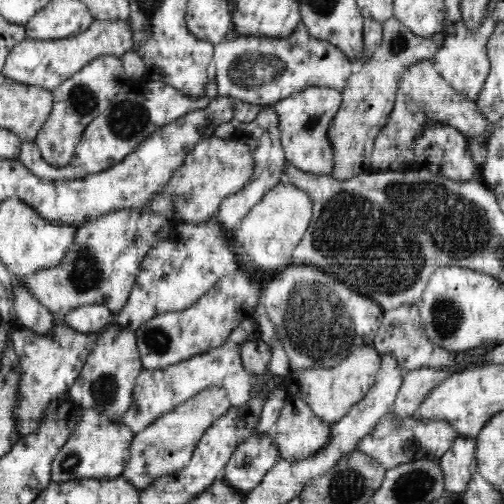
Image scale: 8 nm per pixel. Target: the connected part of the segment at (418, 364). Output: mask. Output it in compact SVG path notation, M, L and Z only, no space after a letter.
M403 305L392 311L383 311L383 322L377 331L372 345L376 348L381 358L392 355L398 361L398 365L402 367L402 374L404 375L410 370L417 370L423 367L432 367L436 371L454 367L454 354L432 343L426 337L420 323L419 308L416 305L412 307L410 305Z

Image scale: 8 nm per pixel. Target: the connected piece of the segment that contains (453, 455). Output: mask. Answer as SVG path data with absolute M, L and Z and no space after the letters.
M459 437L438 459L446 493L462 496L468 488L468 482L478 471L475 446L476 440Z

